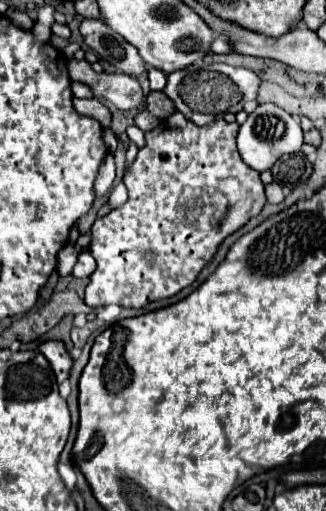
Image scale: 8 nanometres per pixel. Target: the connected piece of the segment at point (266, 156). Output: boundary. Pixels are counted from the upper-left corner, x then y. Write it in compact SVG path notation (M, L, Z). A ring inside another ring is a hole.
M265 103L259 105L249 117L247 121L241 125L239 135L237 135L237 149L239 155L243 157L243 161L255 169L255 171L267 171L275 165L277 159L281 159L281 155L293 155L299 153L303 145L303 131L301 125L281 107L273 105L273 103Z

